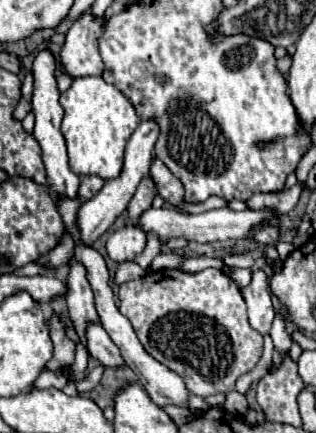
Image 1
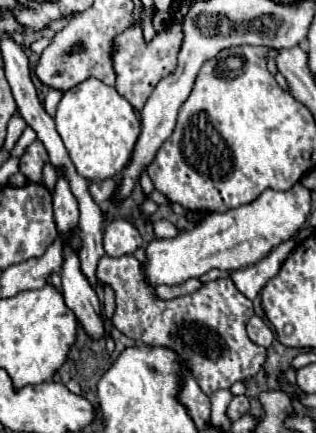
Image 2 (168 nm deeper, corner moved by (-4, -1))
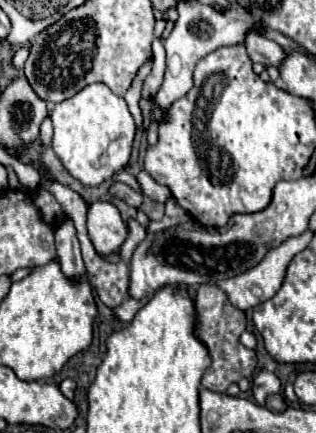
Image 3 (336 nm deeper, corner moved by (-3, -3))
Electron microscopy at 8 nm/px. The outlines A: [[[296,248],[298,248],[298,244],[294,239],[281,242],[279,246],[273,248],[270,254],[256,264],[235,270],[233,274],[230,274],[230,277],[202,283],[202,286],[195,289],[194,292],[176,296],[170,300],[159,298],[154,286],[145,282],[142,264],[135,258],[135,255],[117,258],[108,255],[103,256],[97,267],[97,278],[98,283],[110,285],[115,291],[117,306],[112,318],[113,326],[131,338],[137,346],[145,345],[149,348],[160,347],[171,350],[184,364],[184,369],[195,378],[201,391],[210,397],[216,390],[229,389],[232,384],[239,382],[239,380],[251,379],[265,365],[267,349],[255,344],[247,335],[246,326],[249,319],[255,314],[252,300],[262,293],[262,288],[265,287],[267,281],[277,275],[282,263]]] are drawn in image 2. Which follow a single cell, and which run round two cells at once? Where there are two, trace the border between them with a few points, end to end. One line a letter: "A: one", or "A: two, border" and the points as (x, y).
A: two, border (230, 277), (234, 285), (251, 300)

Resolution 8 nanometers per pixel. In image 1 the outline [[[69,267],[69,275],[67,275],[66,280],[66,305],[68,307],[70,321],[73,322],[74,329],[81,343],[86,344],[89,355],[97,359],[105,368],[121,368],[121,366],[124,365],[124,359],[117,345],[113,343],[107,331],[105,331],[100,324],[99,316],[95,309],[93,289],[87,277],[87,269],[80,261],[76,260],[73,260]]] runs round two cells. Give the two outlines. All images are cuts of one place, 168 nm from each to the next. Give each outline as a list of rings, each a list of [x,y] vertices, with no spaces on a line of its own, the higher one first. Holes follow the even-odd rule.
[[[73,260],[69,266],[66,287],[66,305],[68,307],[70,321],[73,322],[74,329],[81,340],[86,344],[85,329],[89,322],[100,322],[93,289],[89,284],[87,269],[80,261]]]
[[[89,322],[85,329],[85,335],[86,349],[89,355],[97,359],[105,368],[121,368],[124,365],[120,350],[100,322]]]

